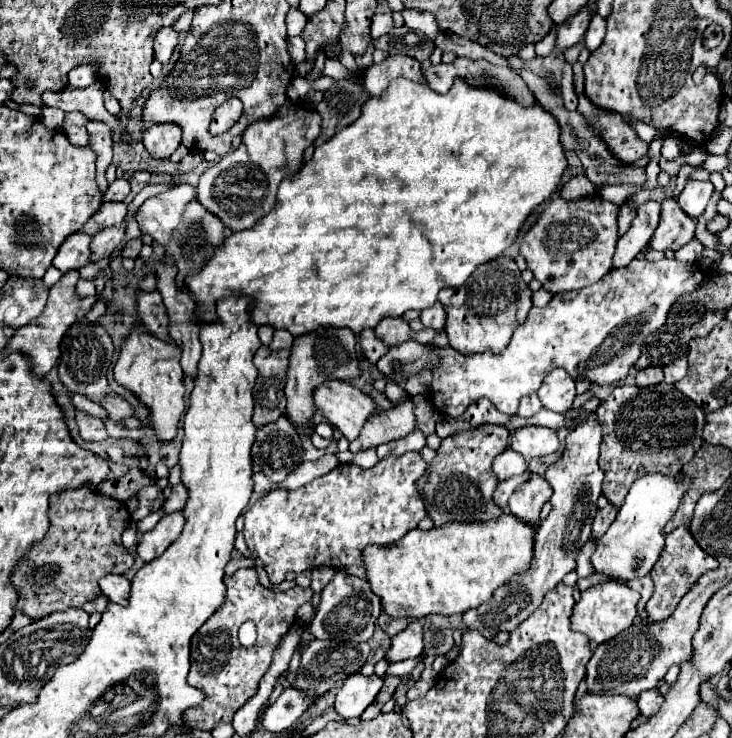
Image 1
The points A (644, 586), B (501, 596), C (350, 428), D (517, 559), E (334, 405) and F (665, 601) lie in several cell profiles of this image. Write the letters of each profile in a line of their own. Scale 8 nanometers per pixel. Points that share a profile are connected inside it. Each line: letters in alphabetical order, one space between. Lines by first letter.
A
B
C E
D
F

